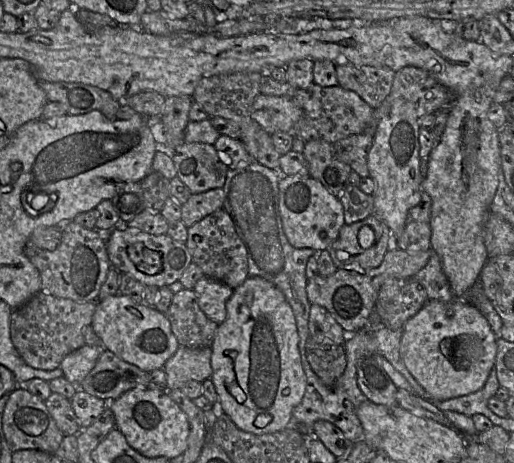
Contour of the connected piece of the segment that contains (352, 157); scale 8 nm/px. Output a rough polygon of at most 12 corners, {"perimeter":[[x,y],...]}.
{"perimeter":[[356,134],[332,144],[333,156],[369,177],[373,137]]}

